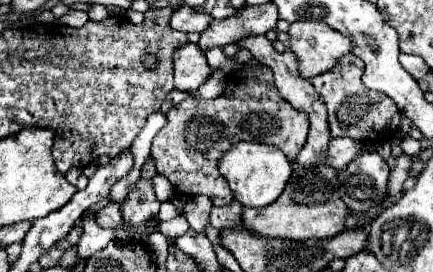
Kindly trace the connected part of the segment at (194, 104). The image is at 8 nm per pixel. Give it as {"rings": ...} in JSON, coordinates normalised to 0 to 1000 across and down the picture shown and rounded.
{"rings":[[[580,298],[580,313],[543,313],[538,327],[524,327],[501,371],[464,371],[464,364],[427,364],[413,386],[404,386],[386,415],[386,460],[358,496],[349,533],[349,577],[363,592],[363,636],[386,651],[409,710],[446,724],[446,717],[473,717],[492,739],[492,754],[524,754],[538,739],[538,710],[529,680],[515,665],[501,607],[506,577],[529,555],[533,533],[547,518],[589,518],[612,526],[649,548],[667,592],[686,585],[686,563],[704,533],[714,489],[714,430],[709,415],[695,415],[691,401],[677,401],[640,335],[635,313],[612,313],[594,298]]]}

